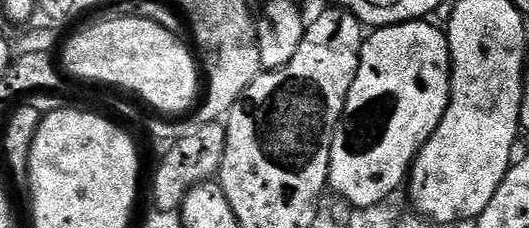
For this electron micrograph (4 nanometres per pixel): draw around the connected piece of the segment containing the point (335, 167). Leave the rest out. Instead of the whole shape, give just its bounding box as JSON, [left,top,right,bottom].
[328,21,451,208]

